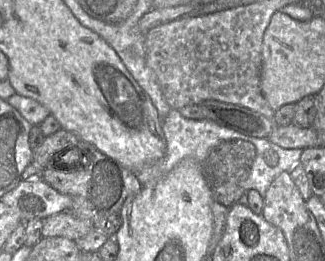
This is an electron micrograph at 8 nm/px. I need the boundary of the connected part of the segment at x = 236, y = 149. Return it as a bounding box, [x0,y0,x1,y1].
[202,140,256,207]

